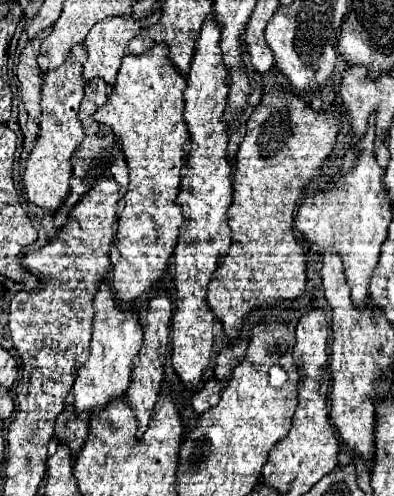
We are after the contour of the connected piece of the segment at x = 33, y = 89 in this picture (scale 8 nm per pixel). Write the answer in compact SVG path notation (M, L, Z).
M52 27L44 29L44 33L40 33L40 37L30 39L26 43L26 47L20 51L18 65L16 65L16 77L20 81L20 95L22 95L24 107L36 123L40 117L40 85L42 85L38 51L40 51L42 41L50 35L50 31L52 31Z

